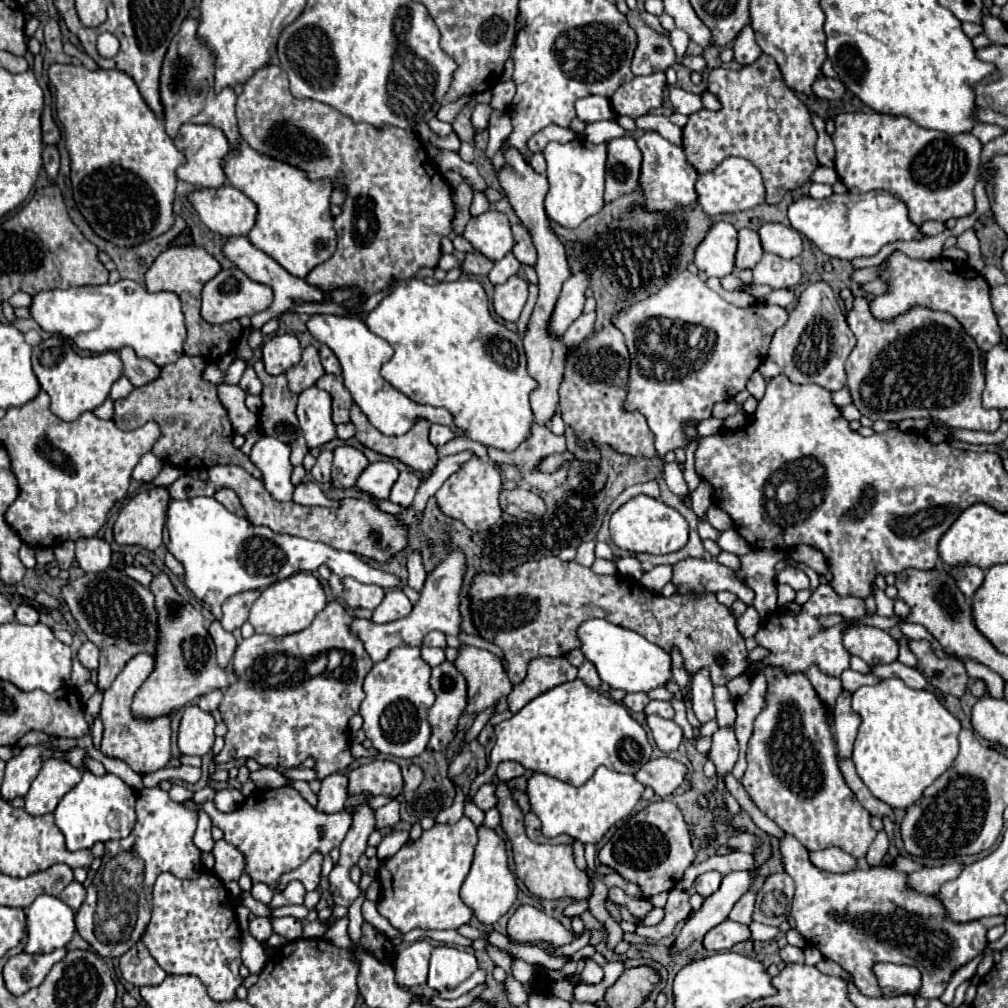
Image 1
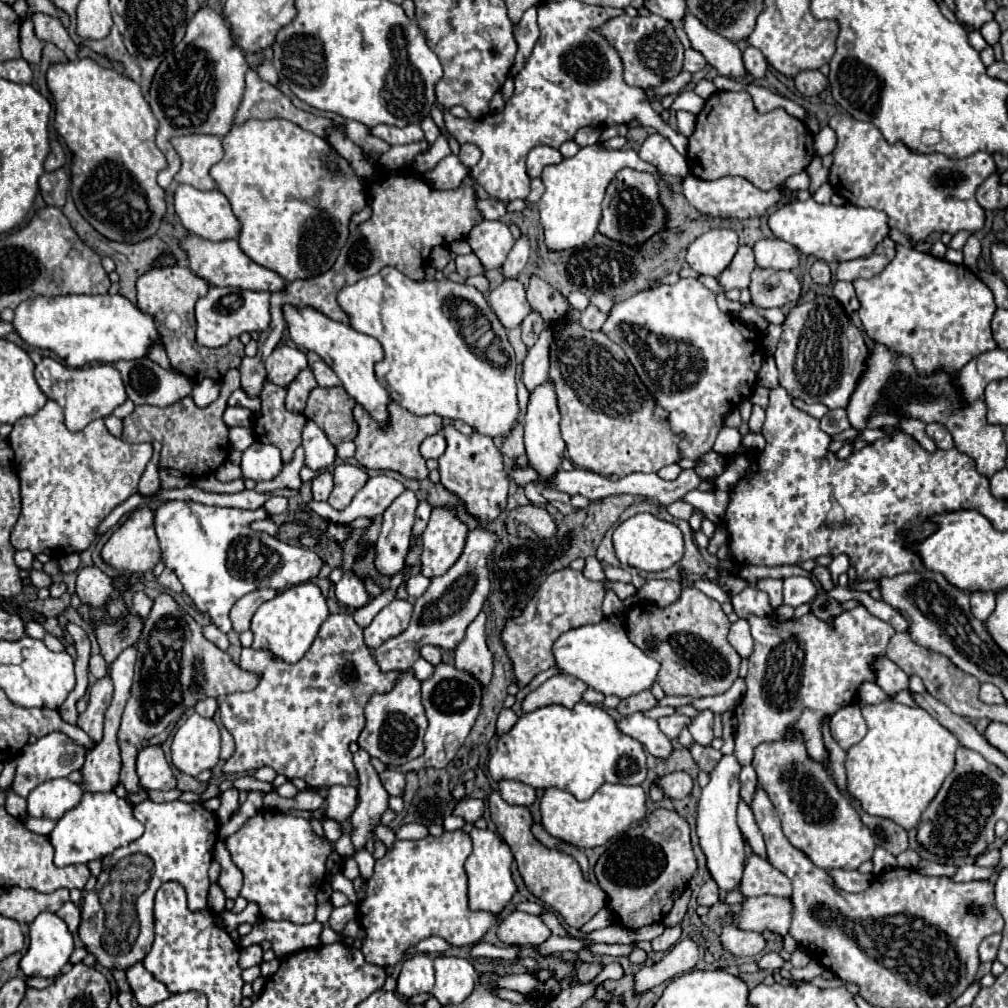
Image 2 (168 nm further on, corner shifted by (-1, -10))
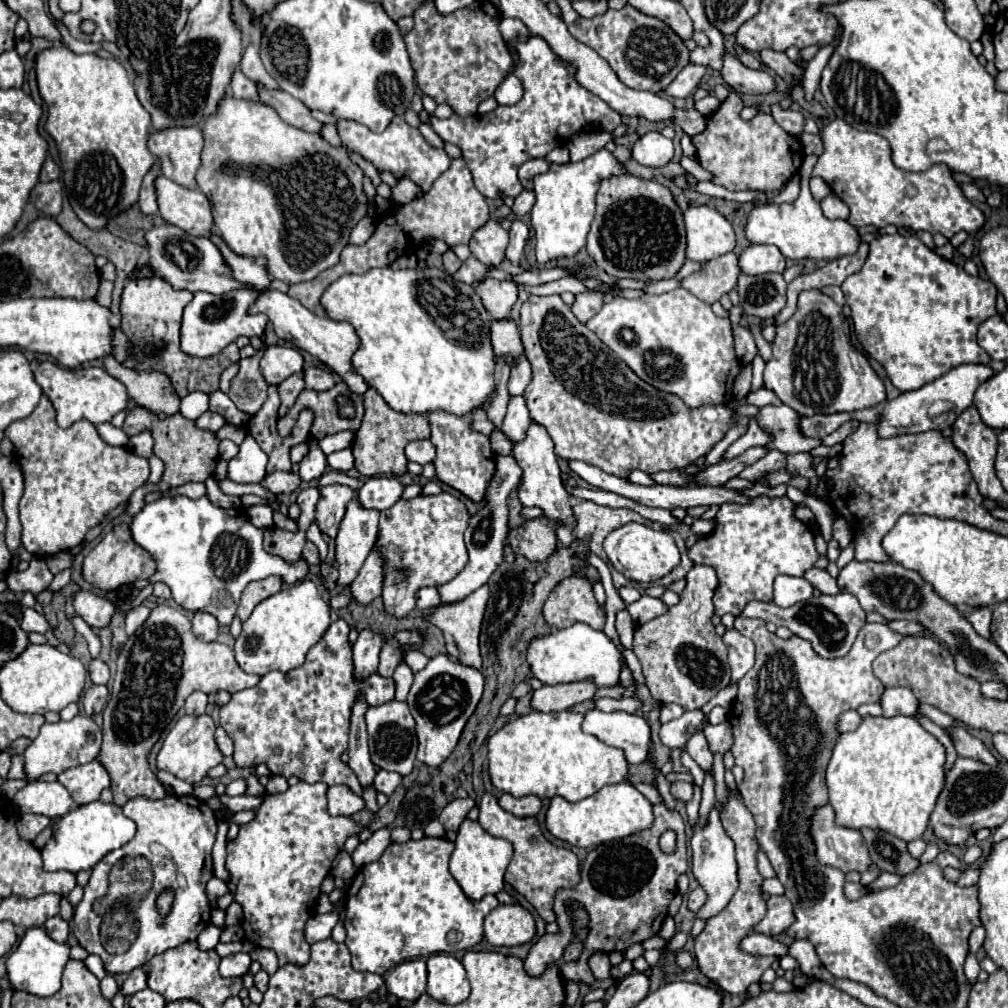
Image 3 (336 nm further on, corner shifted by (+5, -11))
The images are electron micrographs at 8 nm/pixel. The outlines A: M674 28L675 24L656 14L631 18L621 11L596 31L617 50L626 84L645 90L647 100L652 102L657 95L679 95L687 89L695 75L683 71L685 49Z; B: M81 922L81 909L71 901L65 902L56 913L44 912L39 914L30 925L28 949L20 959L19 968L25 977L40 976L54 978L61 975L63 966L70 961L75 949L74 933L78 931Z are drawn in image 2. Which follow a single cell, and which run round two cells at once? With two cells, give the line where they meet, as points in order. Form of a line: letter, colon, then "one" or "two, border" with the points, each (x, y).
A: two, border (683, 71), (664, 80), (645, 90)
B: two, border (54, 913), (65, 922), (71, 934)

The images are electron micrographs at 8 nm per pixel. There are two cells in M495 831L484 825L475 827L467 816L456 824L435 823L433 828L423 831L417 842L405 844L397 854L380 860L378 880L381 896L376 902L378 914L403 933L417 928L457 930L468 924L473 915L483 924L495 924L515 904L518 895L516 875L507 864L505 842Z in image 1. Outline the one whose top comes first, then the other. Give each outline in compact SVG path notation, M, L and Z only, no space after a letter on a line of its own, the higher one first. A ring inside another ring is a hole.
M463 816L456 824L435 823L433 828L423 831L417 842L405 844L397 854L380 860L378 880L381 884L381 896L376 902L378 914L403 933L417 928L451 931L468 924L474 914L461 901L460 889L471 869L477 844L478 828L467 816Z
M484 825L478 828L478 844L475 847L473 862L467 878L461 885L461 901L471 908L479 922L493 925L515 904L518 884L516 875L507 864L507 850L504 840Z

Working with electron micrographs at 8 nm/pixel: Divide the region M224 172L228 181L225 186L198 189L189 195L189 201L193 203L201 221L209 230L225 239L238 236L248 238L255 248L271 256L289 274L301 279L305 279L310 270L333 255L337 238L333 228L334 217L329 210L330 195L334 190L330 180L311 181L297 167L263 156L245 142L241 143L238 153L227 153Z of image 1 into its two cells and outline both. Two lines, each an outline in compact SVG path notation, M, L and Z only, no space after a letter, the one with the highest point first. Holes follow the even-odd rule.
M245 142L241 143L238 153L233 151L227 153L224 172L228 184L241 190L243 194L249 196L257 204L257 221L255 221L255 227L251 229L246 238L251 241L255 248L262 250L280 266L283 266L289 274L305 279L310 270L333 255L337 247L337 238L333 228L334 217L329 210L330 195L334 190L330 180L311 181L305 172L298 170L297 167L263 156Z
M228 183L221 188L198 189L189 195L203 224L225 237L244 236L255 227L257 204Z

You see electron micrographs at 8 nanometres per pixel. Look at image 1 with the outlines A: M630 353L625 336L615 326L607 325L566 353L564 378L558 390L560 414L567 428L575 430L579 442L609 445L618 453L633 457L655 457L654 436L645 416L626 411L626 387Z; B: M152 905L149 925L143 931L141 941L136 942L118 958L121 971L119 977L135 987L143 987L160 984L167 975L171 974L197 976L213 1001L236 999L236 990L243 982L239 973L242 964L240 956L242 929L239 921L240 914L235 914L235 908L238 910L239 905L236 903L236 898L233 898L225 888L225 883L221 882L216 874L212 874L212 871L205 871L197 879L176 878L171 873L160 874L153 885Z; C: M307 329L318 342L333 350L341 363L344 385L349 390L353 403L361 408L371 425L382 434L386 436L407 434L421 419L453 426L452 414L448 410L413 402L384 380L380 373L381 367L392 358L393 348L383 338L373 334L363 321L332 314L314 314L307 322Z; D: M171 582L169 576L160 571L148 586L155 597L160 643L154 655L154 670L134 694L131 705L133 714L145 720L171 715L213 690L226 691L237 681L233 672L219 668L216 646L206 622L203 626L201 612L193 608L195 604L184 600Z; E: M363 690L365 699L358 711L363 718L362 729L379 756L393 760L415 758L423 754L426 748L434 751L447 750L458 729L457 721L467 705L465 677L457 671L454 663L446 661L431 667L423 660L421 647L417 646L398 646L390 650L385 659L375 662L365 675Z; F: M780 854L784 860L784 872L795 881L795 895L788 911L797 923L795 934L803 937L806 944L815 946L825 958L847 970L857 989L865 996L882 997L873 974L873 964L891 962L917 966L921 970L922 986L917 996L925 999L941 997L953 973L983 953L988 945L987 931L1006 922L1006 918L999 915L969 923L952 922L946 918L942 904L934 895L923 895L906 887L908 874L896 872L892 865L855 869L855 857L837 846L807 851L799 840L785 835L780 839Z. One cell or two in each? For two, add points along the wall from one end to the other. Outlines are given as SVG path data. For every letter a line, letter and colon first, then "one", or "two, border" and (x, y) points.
A: one
B: two, border (142, 941), (152, 958), (168, 974)
C: one
D: one
E: two, border (432, 667), (429, 684), (435, 697), (427, 712), (431, 730), (428, 747)
F: two, border (808, 851), (808, 859), (820, 869), (838, 873), (854, 869)

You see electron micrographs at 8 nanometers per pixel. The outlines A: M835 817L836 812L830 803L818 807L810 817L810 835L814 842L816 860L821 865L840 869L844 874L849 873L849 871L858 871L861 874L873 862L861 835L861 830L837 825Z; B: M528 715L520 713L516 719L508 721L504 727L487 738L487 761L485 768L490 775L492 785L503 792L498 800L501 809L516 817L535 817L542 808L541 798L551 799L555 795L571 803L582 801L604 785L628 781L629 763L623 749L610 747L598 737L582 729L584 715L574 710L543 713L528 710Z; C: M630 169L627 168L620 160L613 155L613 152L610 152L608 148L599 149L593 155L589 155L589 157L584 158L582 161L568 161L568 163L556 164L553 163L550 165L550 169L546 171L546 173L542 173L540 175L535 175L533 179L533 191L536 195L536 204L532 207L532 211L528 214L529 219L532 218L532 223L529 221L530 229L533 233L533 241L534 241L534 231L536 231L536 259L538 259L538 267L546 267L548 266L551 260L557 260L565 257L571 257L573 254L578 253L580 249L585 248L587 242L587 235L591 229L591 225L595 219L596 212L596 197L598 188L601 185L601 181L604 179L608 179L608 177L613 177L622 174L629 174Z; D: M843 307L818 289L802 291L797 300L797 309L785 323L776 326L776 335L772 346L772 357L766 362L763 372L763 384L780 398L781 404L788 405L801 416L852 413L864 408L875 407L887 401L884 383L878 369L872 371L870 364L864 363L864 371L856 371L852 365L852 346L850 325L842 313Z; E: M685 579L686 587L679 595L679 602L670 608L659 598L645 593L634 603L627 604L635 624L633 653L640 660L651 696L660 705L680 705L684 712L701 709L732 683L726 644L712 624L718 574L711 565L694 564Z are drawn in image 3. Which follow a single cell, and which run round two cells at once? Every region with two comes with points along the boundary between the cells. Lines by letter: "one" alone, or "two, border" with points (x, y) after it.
A: one
B: two, border (503, 792), (509, 792), (515, 796), (535, 794), (540, 798)
C: one
D: one
E: two, border (669, 608), (652, 617), (635, 626)

